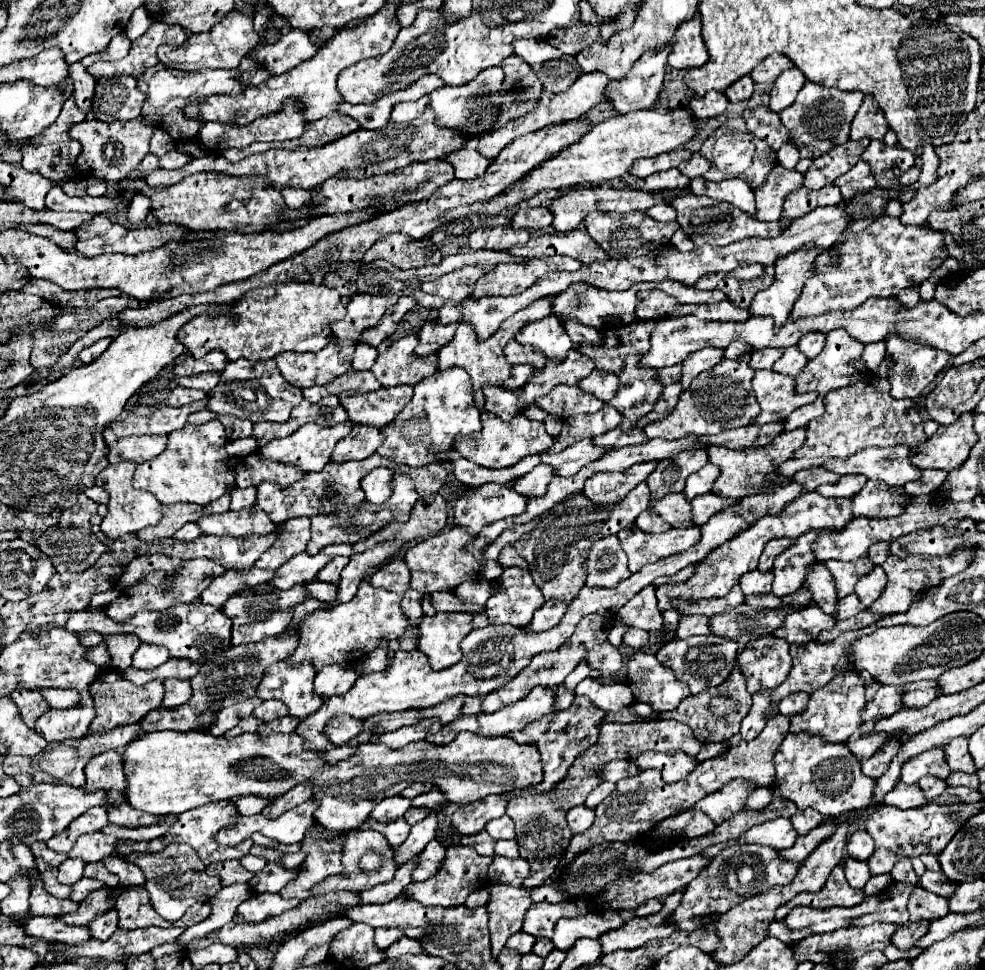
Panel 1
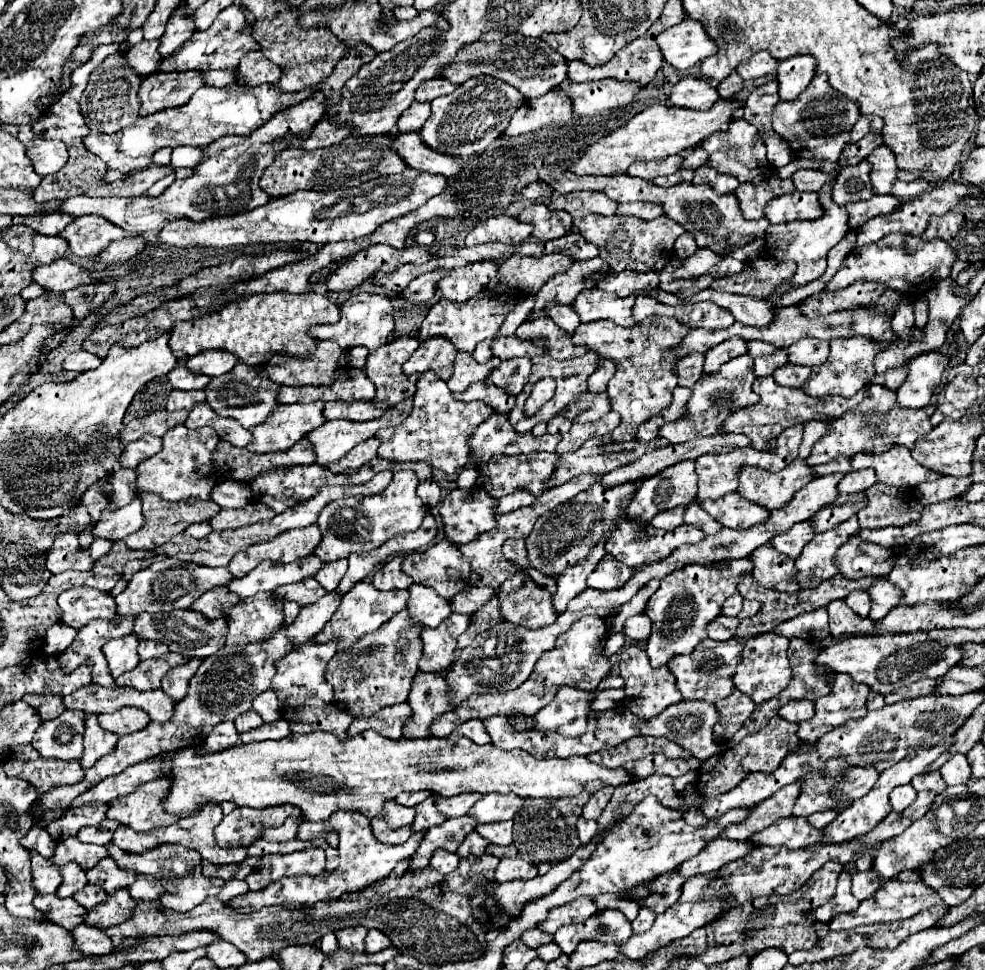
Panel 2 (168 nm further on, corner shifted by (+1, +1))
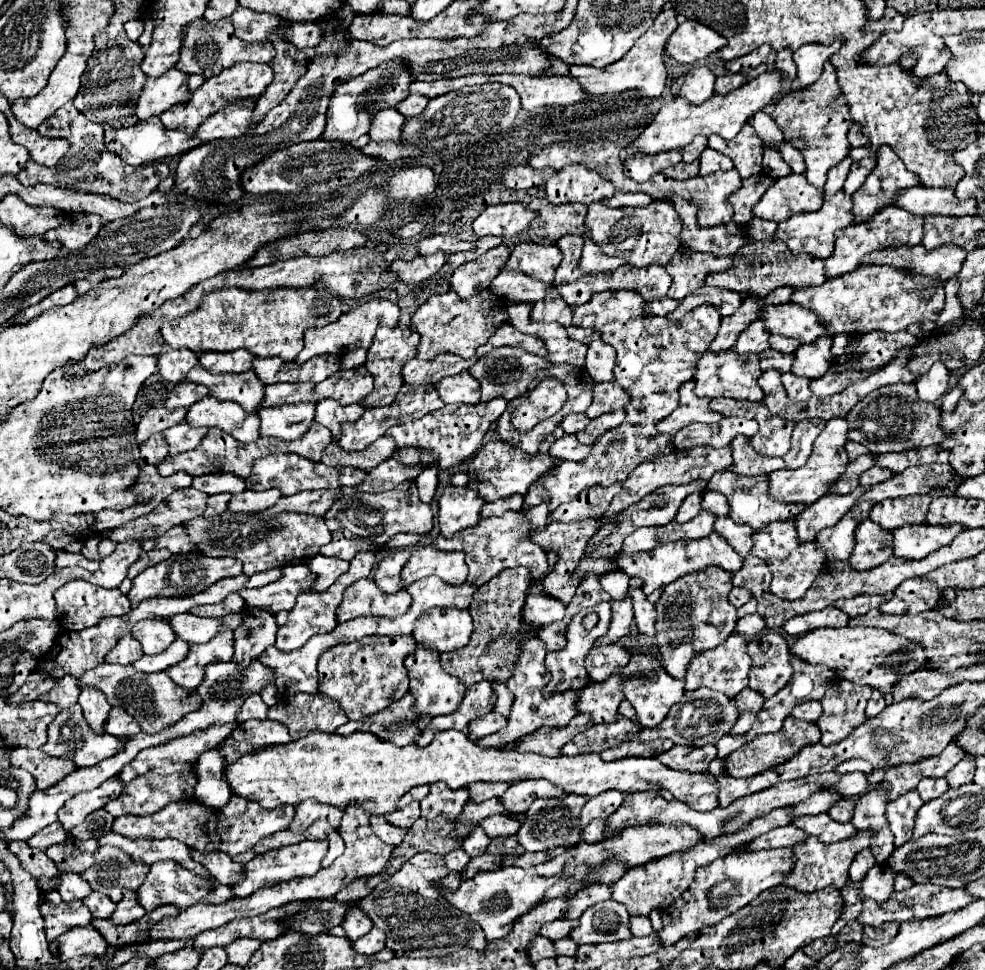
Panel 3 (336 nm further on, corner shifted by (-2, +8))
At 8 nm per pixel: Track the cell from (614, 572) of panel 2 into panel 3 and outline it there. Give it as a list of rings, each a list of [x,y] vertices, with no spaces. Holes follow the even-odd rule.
[[[609,570],[601,576],[601,586],[603,590],[613,598],[613,600],[621,600],[627,592],[629,586],[629,576],[623,570]]]

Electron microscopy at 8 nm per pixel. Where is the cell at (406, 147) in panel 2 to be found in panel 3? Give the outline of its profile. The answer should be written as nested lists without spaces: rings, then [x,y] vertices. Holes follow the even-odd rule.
[[[387,108],[387,110],[375,114],[369,136],[375,142],[385,142],[385,140],[401,142],[403,124],[405,124],[405,116],[399,114],[399,110],[395,110],[395,108]]]

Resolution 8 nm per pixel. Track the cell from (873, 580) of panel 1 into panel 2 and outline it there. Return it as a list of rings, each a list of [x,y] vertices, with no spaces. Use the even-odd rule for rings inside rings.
[[[880,579],[876,581],[870,589],[868,589],[870,597],[872,597],[872,611],[870,611],[870,619],[878,621],[884,617],[884,613],[888,613],[892,607],[896,607],[900,603],[900,589],[894,587],[892,583]]]

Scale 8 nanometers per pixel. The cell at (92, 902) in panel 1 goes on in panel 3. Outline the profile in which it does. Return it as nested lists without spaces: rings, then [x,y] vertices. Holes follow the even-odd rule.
[[[125,890],[121,902],[117,902],[115,912],[111,914],[111,920],[115,924],[131,924],[139,920],[143,914],[145,914],[145,908],[139,904],[137,894],[133,890]]]

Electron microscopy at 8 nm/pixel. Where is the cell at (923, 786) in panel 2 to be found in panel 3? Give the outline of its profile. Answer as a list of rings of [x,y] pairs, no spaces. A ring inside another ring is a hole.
[[[923,778],[917,786],[923,802],[929,802],[933,798],[939,798],[943,792],[949,790],[949,784],[945,778]]]

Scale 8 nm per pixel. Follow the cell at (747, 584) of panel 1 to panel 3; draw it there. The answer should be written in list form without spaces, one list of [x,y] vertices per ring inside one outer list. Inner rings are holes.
[[[793,520],[775,522],[775,524],[769,524],[767,528],[755,532],[753,534],[751,554],[767,562],[769,570],[773,572],[771,592],[775,596],[783,598],[783,600],[799,600],[799,598],[803,598],[807,588],[813,584],[819,570],[823,568],[823,552],[817,552],[813,542],[803,544],[801,540],[797,540]]]

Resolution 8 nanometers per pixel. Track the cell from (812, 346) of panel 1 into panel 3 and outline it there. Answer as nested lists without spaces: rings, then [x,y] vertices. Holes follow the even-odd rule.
[[[819,336],[811,344],[801,344],[795,350],[795,362],[791,366],[791,372],[811,380],[823,376],[833,362],[831,346],[833,346],[831,336]]]

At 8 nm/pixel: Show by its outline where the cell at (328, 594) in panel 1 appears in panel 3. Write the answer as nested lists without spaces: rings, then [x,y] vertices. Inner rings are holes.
[[[285,566],[283,576],[277,582],[271,582],[261,588],[243,590],[239,596],[243,596],[245,604],[267,608],[269,612],[277,614],[281,610],[291,610],[295,606],[295,600],[301,592],[311,592],[315,584],[315,574],[309,572],[307,566]]]

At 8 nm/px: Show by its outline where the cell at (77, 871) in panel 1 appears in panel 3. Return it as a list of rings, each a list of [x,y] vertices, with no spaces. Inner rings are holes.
[[[63,872],[59,876],[59,884],[57,884],[57,892],[61,894],[61,898],[65,902],[69,900],[83,900],[89,892],[91,892],[91,886],[87,884],[87,880],[81,878],[81,874],[75,874],[75,872]]]

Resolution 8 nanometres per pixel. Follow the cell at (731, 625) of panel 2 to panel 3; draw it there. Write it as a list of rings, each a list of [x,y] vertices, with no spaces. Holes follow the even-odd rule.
[[[751,614],[751,616],[743,616],[737,620],[735,624],[735,632],[741,636],[755,636],[757,632],[761,632],[765,628],[765,622],[759,614]]]

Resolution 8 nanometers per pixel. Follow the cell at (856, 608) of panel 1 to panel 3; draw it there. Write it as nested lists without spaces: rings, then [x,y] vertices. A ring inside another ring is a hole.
[[[893,592],[883,594],[883,596],[881,596],[881,594],[855,596],[855,598],[851,598],[851,600],[837,600],[835,606],[837,606],[839,610],[843,610],[845,614],[849,614],[849,616],[861,616],[861,614],[869,612],[871,608],[879,608],[879,604],[891,600],[891,596],[893,596]]]

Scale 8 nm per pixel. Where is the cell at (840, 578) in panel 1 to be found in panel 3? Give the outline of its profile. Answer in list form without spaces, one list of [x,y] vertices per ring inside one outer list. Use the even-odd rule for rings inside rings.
[[[863,520],[855,530],[855,550],[849,564],[857,572],[867,572],[871,568],[877,568],[879,564],[885,564],[891,556],[891,532],[879,528],[879,524],[873,524],[871,520]]]

